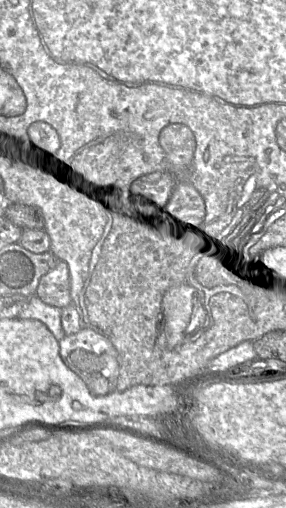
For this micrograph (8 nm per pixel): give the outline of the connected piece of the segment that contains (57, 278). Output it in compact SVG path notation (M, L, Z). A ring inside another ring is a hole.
M58 261L53 269L41 277L35 295L44 303L60 309L71 304L70 274L66 262Z

